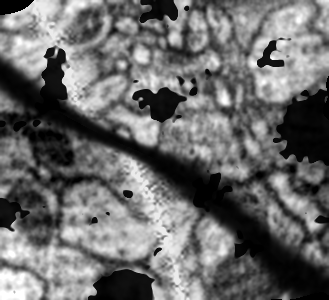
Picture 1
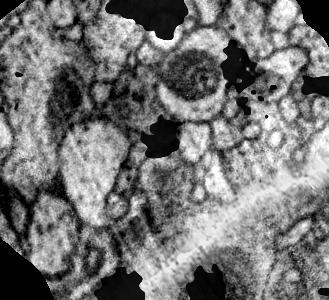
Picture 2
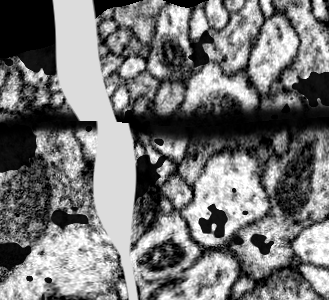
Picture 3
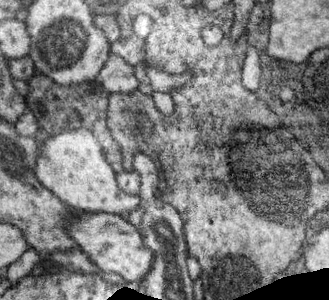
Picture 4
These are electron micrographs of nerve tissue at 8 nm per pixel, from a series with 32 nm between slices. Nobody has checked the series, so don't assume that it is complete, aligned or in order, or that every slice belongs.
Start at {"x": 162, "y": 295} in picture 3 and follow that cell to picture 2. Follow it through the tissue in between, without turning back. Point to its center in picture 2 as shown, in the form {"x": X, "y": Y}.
{"x": 53, "y": 227}

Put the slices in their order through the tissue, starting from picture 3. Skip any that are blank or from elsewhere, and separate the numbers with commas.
3, 1, 2, 4

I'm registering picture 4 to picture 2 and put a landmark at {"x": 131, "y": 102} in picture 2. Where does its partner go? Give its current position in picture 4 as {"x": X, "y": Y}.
{"x": 53, "y": 108}

